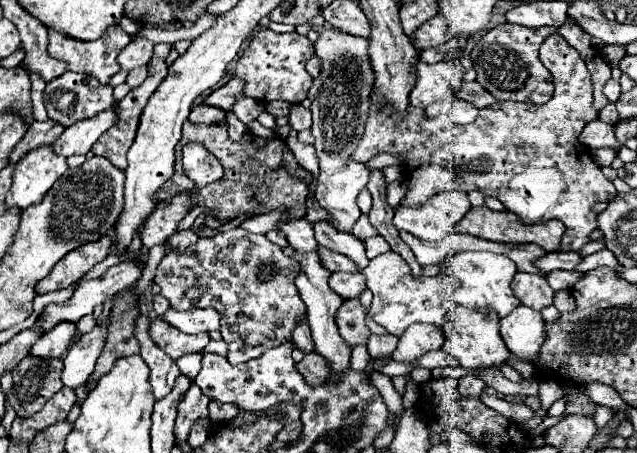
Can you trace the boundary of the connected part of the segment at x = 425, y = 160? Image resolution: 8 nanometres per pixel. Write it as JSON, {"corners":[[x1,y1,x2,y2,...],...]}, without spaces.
{"corners":[[551,34,547,40,543,40,539,60,553,74,555,84,555,94,547,104,535,106,527,102,495,102,493,106,481,110,477,120,467,126,455,126,445,114,439,114,437,118,425,118,423,110,413,106,409,108,409,114,401,118,393,114,391,108,381,108,373,92,365,134,353,154,353,160,369,162,377,152,399,154,403,158,405,174,409,174,411,180,411,188,401,204,423,204,427,198,443,190,481,190,485,196,497,198,507,210,517,214,523,224,561,220,567,230,561,238,559,250,581,250,591,240,591,232,597,230,597,212,593,206,599,202,611,202,617,196,617,190,593,162,589,148,579,142,583,126,597,118,597,112,591,108,591,74,585,62,581,60,579,52,559,34]]}

